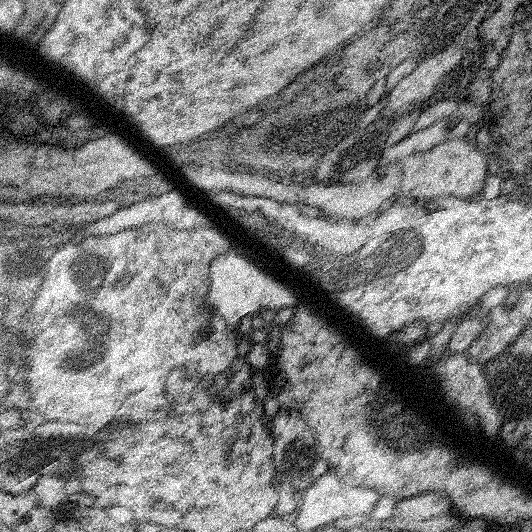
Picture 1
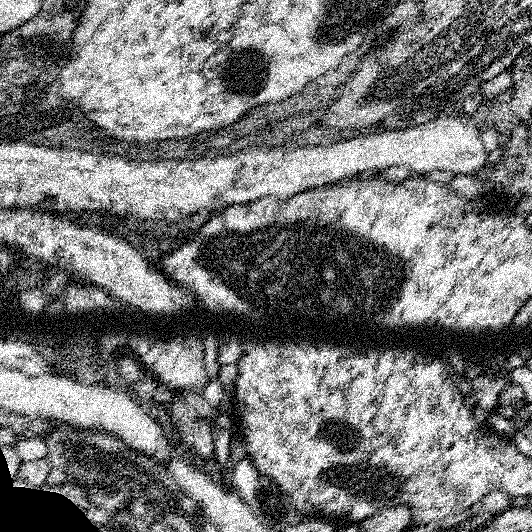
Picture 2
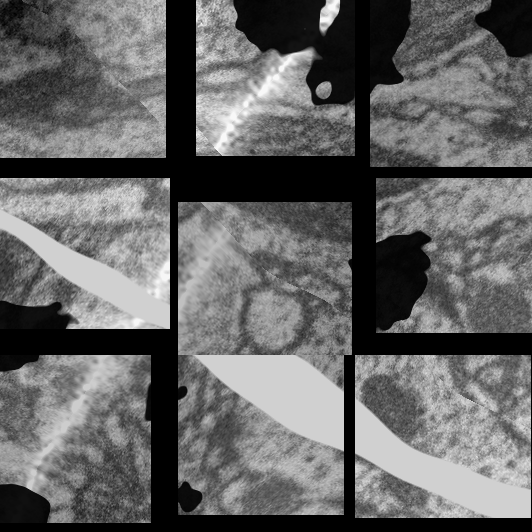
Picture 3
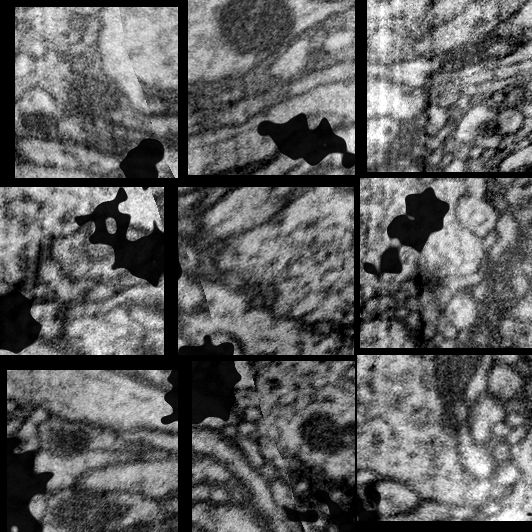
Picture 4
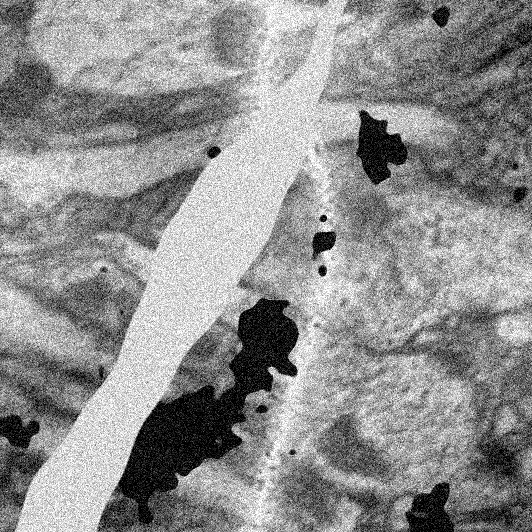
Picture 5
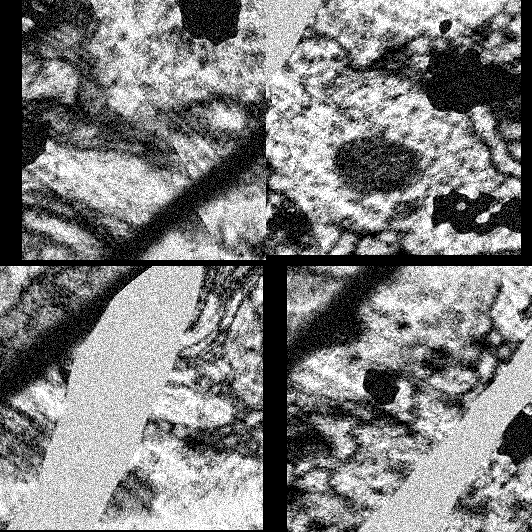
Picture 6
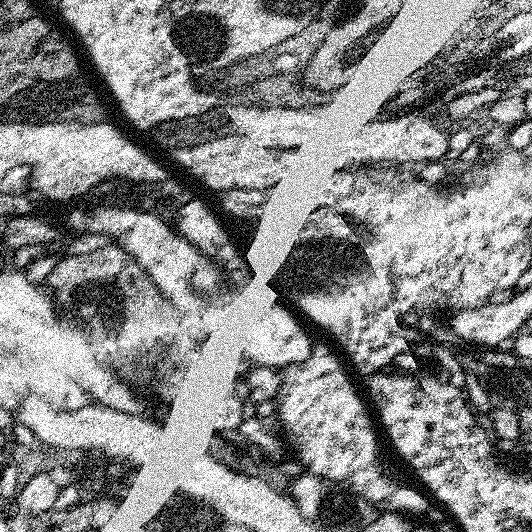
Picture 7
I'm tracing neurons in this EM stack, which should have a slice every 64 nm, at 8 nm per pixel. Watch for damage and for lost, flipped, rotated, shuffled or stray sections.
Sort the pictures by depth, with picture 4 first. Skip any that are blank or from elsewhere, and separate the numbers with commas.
4, 5, 7, 2, 3, 6, 1

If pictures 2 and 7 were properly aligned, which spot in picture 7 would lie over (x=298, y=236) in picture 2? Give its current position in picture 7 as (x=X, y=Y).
(x=310, y=243)

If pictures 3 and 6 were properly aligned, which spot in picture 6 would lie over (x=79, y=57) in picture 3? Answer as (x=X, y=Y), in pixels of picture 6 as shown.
(x=88, y=77)

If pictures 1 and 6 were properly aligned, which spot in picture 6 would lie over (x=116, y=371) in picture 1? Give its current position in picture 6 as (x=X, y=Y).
(x=362, y=354)

